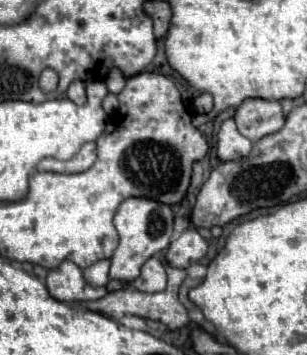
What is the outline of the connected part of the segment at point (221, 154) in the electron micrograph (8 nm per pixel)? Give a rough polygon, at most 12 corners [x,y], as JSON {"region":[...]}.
{"region":[[233,118],[217,134],[217,158],[239,160],[253,142],[239,134]]}

